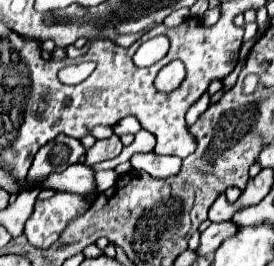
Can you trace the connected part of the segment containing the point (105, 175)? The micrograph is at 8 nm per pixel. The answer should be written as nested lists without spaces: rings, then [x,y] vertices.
[[[98,171],[96,181],[98,181],[100,189],[108,189],[108,187],[112,187],[116,183],[116,173],[114,171]]]

